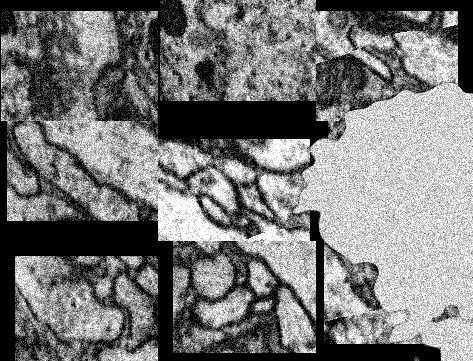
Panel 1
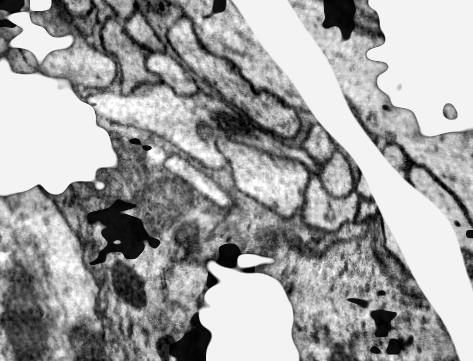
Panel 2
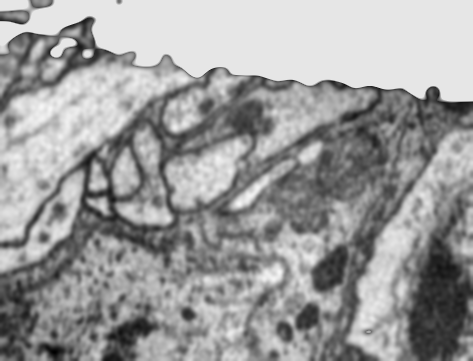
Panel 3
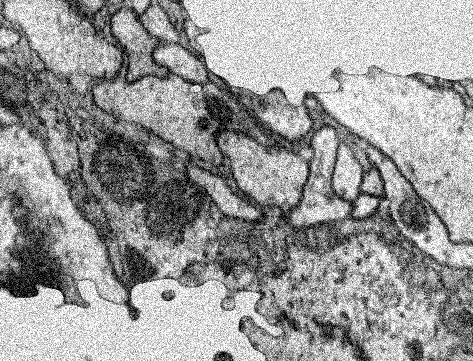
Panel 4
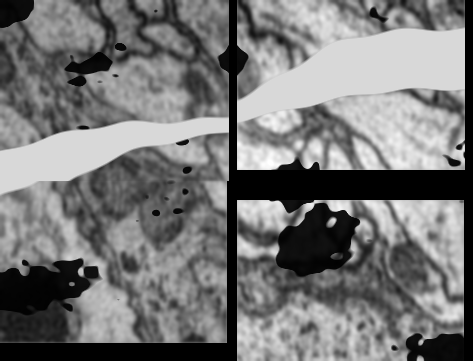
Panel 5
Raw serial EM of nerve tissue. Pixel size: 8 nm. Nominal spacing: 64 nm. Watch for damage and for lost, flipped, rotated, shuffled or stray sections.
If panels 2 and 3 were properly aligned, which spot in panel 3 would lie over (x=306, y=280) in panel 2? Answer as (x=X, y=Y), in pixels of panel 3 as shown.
(x=159, y=276)

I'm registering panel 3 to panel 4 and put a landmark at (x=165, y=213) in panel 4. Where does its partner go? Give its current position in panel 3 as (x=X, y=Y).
(x=307, y=213)

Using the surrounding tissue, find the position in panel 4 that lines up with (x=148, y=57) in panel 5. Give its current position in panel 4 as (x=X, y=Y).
(x=160, y=78)

